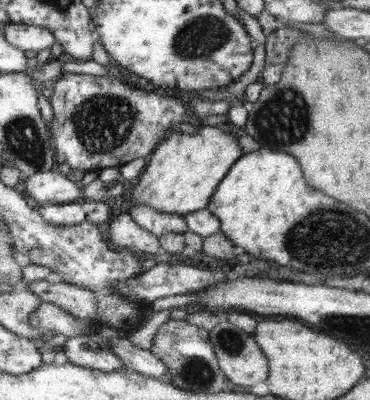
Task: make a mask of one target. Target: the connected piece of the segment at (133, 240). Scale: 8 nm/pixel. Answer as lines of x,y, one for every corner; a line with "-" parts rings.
129,213
113,216
110,219
108,231
111,244
120,248
145,254
163,252
158,237
143,230

